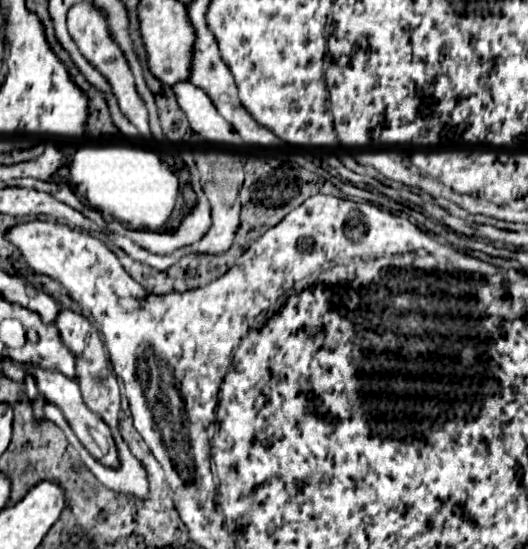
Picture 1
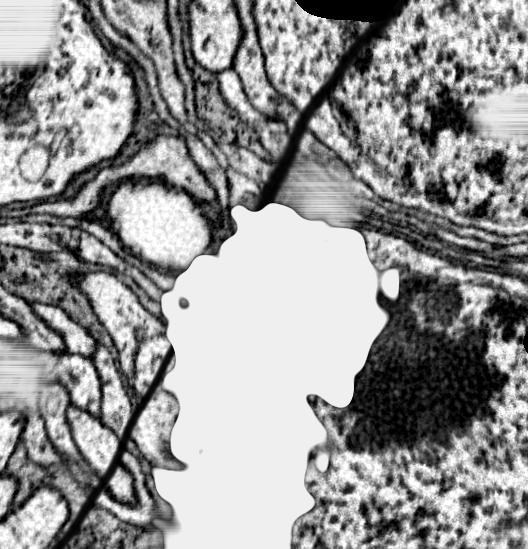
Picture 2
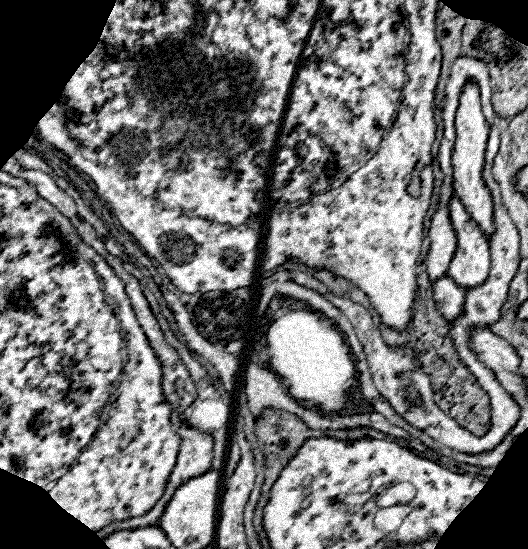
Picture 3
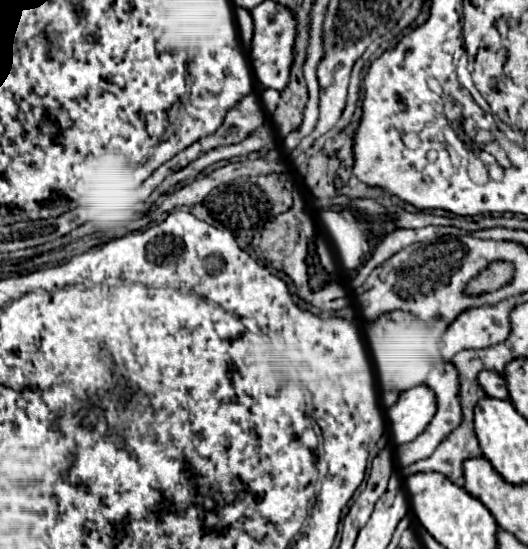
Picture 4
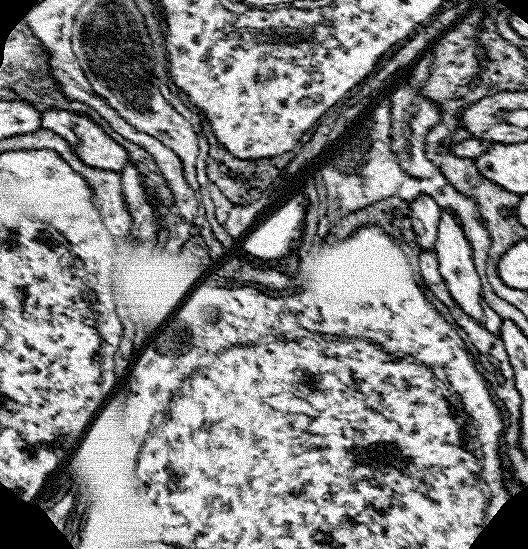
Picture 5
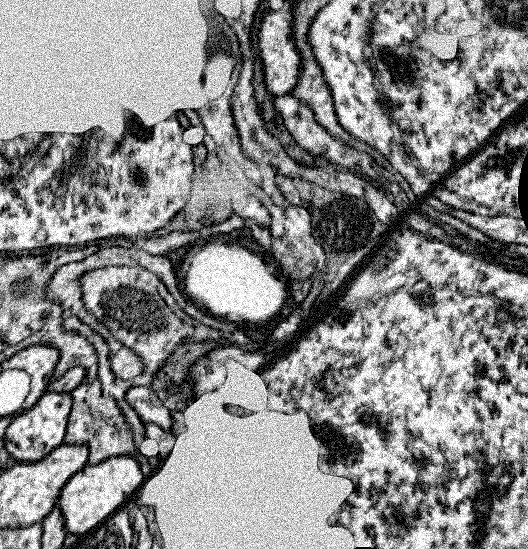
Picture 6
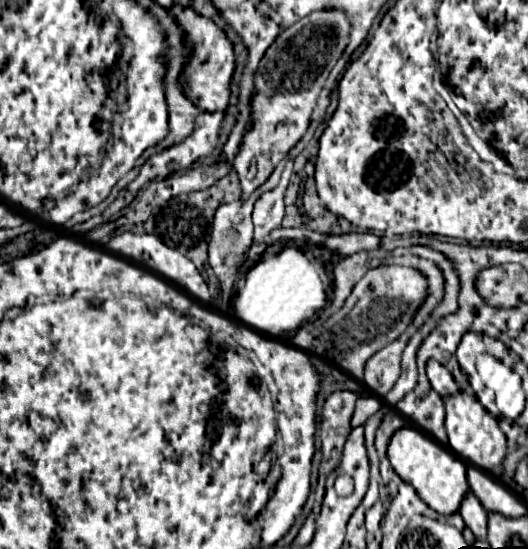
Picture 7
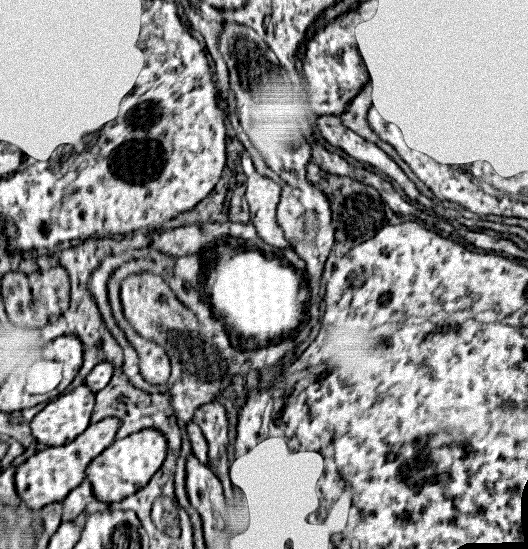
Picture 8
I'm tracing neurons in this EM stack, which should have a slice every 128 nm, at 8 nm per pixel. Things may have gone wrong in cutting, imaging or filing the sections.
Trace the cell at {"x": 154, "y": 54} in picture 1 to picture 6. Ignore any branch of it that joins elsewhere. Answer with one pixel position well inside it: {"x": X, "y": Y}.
{"x": 281, "y": 60}

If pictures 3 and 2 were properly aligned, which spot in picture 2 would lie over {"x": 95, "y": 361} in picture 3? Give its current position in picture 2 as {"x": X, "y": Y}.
{"x": 365, "y": 101}

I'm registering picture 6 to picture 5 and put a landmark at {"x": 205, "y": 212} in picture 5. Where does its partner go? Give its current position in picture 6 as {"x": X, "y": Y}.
{"x": 241, "y": 180}

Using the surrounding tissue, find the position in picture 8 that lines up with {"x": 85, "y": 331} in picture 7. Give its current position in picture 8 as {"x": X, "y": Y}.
{"x": 454, "y": 338}

